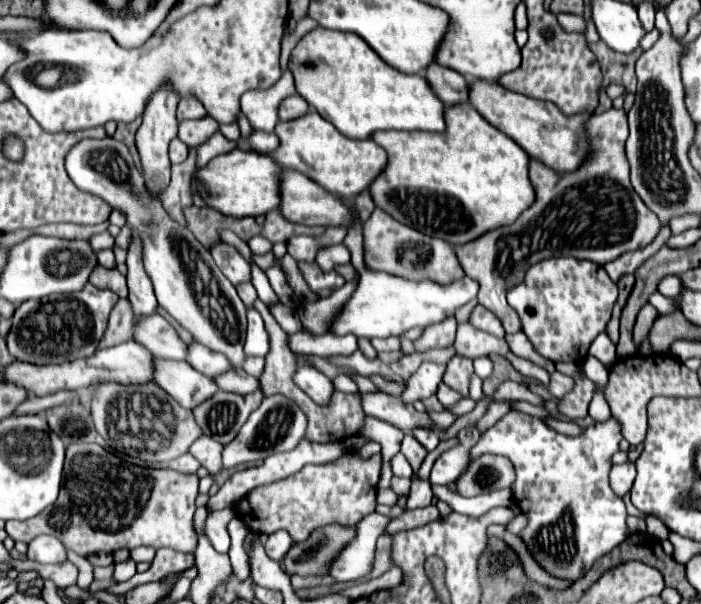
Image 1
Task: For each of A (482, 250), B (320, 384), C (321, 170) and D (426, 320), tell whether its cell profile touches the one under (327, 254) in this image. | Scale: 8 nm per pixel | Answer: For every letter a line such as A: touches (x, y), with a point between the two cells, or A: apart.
A: apart
B: apart
C: apart
D: touches (349, 251)

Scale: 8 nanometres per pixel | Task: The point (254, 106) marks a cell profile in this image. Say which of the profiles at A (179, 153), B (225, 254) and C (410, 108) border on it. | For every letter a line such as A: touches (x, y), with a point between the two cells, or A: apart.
A: apart
B: apart
C: touches (293, 78)

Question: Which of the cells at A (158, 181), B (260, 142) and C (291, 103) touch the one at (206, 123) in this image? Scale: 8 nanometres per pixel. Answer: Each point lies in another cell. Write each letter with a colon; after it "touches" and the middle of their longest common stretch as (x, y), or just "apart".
A: touches (177, 128)
B: apart
C: apart

